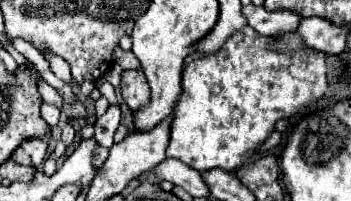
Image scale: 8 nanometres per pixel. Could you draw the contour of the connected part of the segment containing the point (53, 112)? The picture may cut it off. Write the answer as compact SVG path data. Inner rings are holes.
M42 103L40 111L42 111L42 119L44 119L50 127L54 127L54 125L58 123L58 117L60 117L60 109L58 109L58 107L48 105L48 103Z

